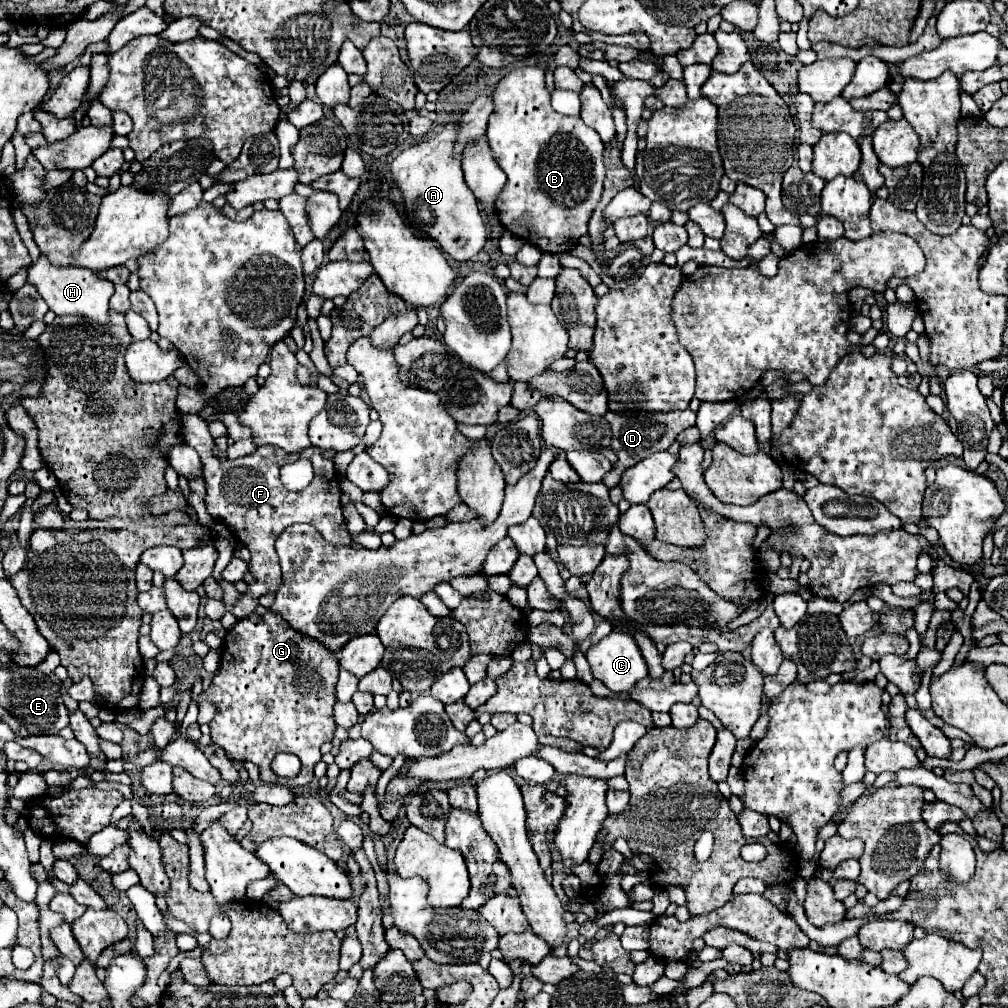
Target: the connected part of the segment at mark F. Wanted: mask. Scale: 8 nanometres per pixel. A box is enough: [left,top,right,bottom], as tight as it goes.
[184,414,352,620]

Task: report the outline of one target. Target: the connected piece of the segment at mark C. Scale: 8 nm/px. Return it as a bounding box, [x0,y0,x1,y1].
[586,630,648,692]

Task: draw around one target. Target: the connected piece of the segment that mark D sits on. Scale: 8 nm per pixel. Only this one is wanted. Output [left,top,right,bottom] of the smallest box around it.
[602,408,696,488]

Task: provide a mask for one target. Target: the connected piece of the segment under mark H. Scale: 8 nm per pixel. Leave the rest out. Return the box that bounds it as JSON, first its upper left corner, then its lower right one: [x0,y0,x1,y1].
[28,258,114,324]

